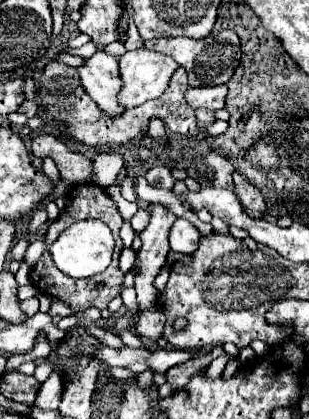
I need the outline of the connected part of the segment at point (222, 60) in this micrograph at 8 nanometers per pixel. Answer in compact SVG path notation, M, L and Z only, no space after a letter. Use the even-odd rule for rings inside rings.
M221 30L221 34L217 34L217 36L211 34L207 38L201 38L201 40L193 40L193 38L185 38L185 36L173 36L173 38L167 36L167 38L145 40L145 48L167 54L179 66L183 66L189 74L189 86L227 84L241 62L241 42L233 30Z

